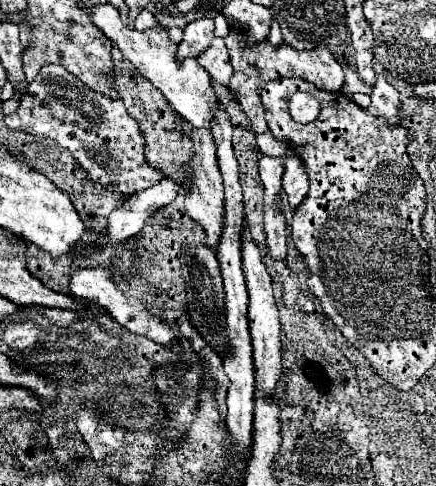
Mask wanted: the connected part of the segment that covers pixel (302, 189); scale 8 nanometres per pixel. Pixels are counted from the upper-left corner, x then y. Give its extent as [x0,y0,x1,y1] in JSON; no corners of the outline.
[282,161,308,211]

